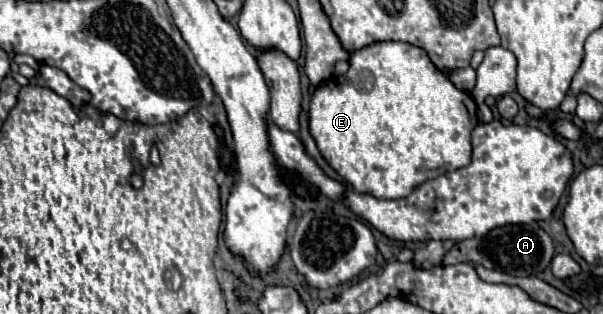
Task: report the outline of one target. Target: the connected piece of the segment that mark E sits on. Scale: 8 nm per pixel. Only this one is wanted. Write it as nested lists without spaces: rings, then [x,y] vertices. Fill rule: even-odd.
[[[381,41],[351,53],[349,71],[341,77],[321,83],[315,89],[315,95],[309,103],[309,131],[325,161],[345,181],[349,181],[357,193],[367,193],[379,199],[401,199],[411,195],[421,183],[447,171],[461,169],[469,163],[469,137],[477,125],[475,107],[475,101],[471,101],[465,91],[457,89],[431,63],[423,49],[411,43]],[[361,75],[367,75],[367,87],[361,87]]]

